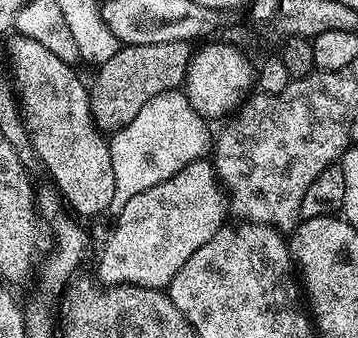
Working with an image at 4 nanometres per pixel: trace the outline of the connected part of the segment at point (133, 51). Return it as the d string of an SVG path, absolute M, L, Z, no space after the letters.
M184 41L161 42L151 45L128 45L119 46L112 58L103 64L97 65L96 72L98 77L95 78L94 84L89 85L90 90L90 109L94 114L94 121L99 128L103 130L117 130L132 122L144 106L152 98L156 98L165 92L177 92L183 87L186 76L189 74L189 66L192 59L191 45Z

